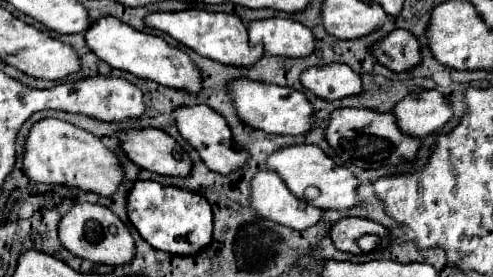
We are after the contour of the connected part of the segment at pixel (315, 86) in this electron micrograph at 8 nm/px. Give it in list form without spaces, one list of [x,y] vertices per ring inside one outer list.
[[[342,63],[308,67],[300,75],[300,83],[304,85],[304,89],[314,93],[316,97],[322,97],[328,101],[356,95],[362,91],[360,75]]]

